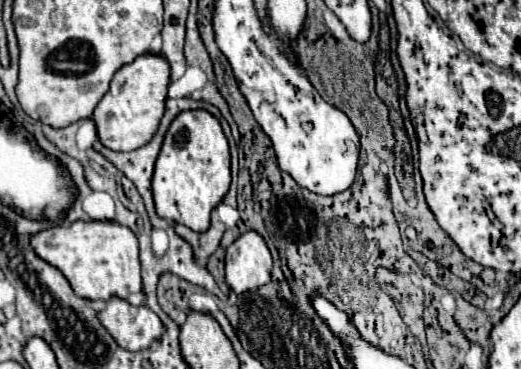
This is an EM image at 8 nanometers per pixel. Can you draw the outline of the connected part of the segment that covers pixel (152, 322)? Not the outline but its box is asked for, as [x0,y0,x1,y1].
[98,298,166,350]

